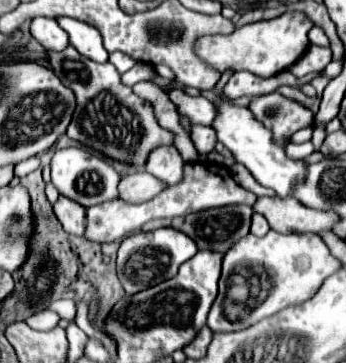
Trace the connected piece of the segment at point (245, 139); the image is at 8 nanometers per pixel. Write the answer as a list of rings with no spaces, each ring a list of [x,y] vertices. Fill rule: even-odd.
[[[227,70],[219,78],[217,86],[213,88],[213,92],[223,100],[217,106],[217,118],[213,120],[213,130],[217,132],[217,140],[233,154],[233,158],[237,162],[241,162],[253,176],[259,184],[267,186],[267,188],[273,188],[277,192],[277,196],[281,198],[287,198],[289,192],[291,192],[291,184],[293,180],[297,178],[303,178],[305,176],[305,170],[307,170],[307,164],[303,160],[289,160],[285,156],[285,148],[283,146],[277,146],[273,144],[273,138],[271,138],[271,132],[267,128],[263,128],[263,124],[259,124],[253,114],[241,106],[233,106],[231,102],[225,100],[225,94],[223,94],[223,86],[227,83],[227,80],[233,75],[232,70]]]

